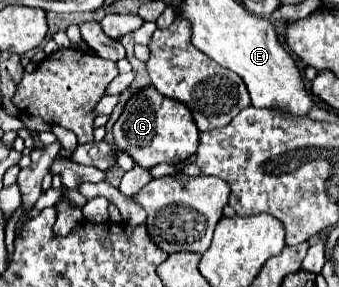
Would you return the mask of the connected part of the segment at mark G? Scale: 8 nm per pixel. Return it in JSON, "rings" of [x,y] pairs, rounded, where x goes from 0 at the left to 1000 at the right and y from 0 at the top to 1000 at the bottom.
{"rings":[[[434,303],[422,324],[381,345],[363,401],[333,436],[339,505],[381,533],[422,589],[451,589],[469,568],[528,575],[581,526],[587,456],[558,401],[558,380],[510,345],[481,338],[457,303]]]}

